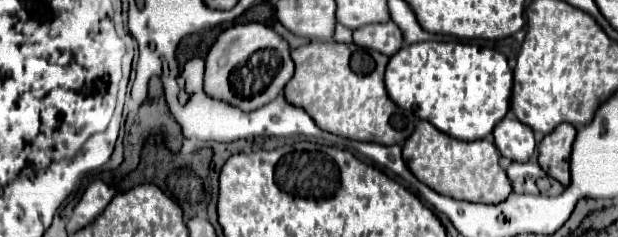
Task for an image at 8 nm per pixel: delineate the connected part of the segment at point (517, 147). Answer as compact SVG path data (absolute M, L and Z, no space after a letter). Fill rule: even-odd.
M504 117L492 131L498 153L512 161L528 161L536 151L534 133L518 119Z

